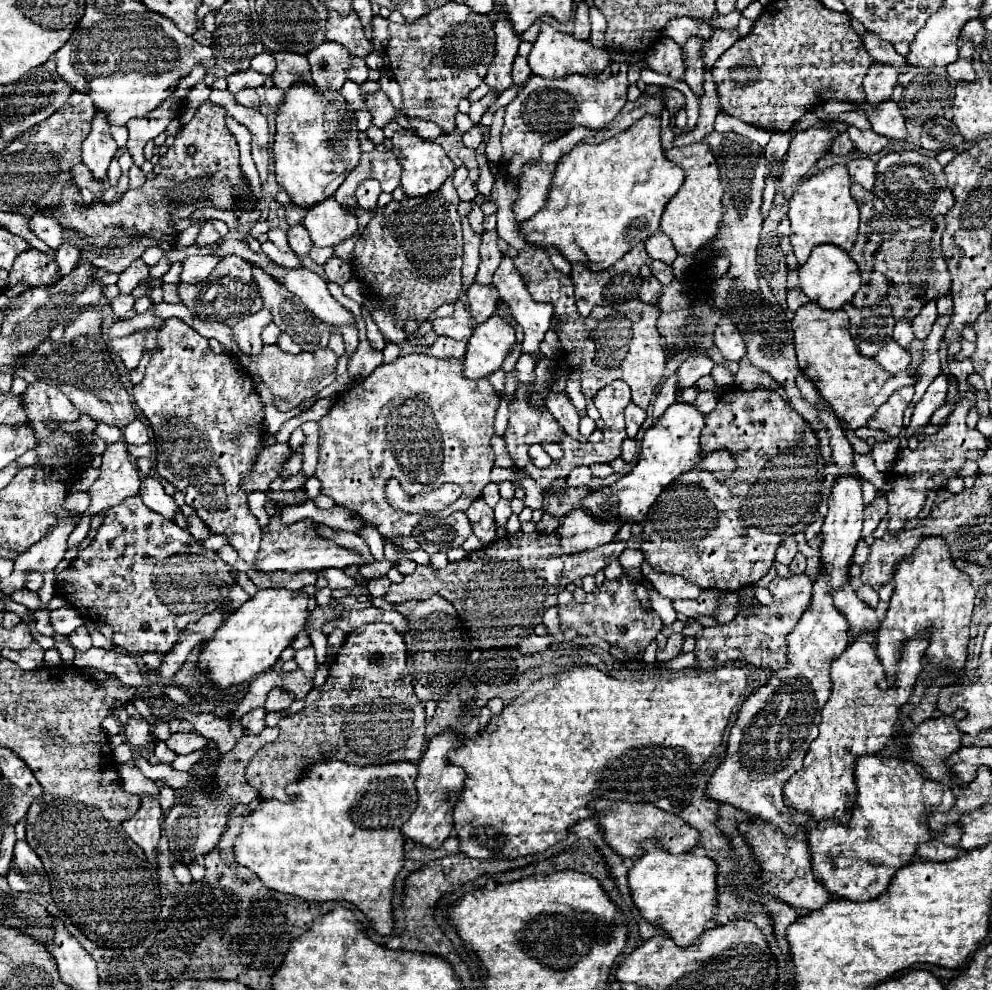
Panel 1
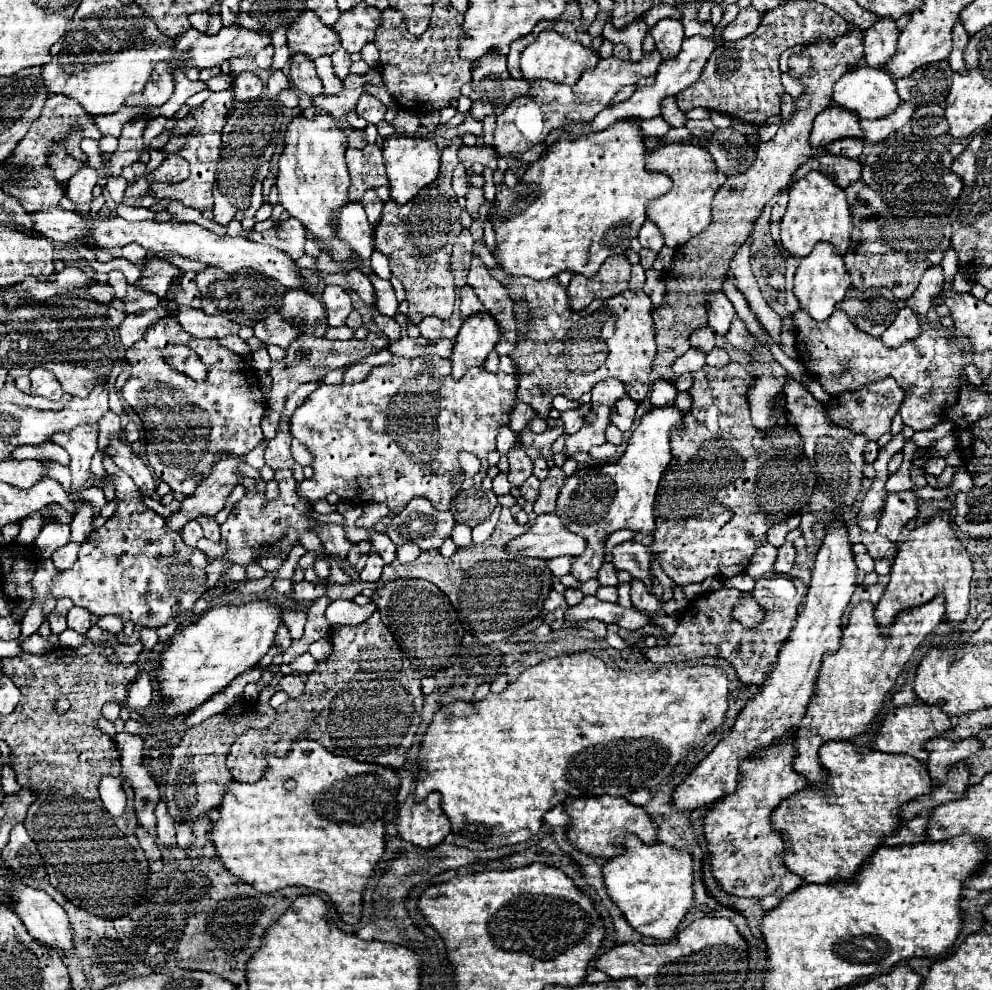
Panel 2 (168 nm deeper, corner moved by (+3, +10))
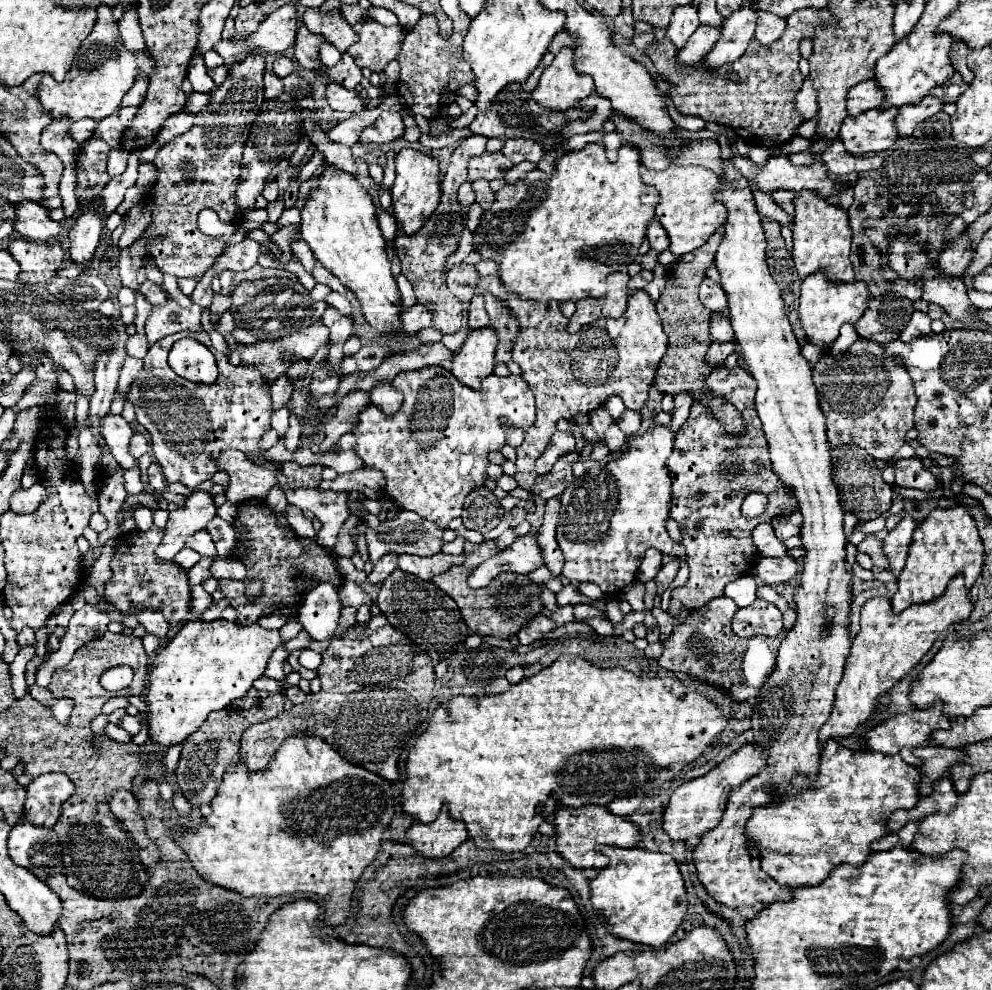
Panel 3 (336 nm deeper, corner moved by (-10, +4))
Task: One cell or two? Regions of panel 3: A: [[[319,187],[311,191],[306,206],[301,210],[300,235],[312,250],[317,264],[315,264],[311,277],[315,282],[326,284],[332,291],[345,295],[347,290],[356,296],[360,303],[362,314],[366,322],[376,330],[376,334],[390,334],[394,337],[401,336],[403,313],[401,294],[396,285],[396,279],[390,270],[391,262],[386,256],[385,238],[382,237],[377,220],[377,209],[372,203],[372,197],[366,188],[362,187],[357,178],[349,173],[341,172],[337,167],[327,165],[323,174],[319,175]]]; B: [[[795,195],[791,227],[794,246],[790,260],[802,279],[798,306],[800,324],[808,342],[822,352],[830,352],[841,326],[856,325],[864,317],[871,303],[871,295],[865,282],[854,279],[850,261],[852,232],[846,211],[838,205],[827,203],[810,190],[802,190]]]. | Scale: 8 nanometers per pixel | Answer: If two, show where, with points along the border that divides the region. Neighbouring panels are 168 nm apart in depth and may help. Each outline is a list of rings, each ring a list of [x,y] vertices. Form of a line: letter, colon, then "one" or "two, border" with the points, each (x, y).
A: two, border (317, 263), (319, 262), (325, 267), (347, 289)
B: two, border (802, 279), (811, 273), (821, 271), (831, 281), (854, 281)

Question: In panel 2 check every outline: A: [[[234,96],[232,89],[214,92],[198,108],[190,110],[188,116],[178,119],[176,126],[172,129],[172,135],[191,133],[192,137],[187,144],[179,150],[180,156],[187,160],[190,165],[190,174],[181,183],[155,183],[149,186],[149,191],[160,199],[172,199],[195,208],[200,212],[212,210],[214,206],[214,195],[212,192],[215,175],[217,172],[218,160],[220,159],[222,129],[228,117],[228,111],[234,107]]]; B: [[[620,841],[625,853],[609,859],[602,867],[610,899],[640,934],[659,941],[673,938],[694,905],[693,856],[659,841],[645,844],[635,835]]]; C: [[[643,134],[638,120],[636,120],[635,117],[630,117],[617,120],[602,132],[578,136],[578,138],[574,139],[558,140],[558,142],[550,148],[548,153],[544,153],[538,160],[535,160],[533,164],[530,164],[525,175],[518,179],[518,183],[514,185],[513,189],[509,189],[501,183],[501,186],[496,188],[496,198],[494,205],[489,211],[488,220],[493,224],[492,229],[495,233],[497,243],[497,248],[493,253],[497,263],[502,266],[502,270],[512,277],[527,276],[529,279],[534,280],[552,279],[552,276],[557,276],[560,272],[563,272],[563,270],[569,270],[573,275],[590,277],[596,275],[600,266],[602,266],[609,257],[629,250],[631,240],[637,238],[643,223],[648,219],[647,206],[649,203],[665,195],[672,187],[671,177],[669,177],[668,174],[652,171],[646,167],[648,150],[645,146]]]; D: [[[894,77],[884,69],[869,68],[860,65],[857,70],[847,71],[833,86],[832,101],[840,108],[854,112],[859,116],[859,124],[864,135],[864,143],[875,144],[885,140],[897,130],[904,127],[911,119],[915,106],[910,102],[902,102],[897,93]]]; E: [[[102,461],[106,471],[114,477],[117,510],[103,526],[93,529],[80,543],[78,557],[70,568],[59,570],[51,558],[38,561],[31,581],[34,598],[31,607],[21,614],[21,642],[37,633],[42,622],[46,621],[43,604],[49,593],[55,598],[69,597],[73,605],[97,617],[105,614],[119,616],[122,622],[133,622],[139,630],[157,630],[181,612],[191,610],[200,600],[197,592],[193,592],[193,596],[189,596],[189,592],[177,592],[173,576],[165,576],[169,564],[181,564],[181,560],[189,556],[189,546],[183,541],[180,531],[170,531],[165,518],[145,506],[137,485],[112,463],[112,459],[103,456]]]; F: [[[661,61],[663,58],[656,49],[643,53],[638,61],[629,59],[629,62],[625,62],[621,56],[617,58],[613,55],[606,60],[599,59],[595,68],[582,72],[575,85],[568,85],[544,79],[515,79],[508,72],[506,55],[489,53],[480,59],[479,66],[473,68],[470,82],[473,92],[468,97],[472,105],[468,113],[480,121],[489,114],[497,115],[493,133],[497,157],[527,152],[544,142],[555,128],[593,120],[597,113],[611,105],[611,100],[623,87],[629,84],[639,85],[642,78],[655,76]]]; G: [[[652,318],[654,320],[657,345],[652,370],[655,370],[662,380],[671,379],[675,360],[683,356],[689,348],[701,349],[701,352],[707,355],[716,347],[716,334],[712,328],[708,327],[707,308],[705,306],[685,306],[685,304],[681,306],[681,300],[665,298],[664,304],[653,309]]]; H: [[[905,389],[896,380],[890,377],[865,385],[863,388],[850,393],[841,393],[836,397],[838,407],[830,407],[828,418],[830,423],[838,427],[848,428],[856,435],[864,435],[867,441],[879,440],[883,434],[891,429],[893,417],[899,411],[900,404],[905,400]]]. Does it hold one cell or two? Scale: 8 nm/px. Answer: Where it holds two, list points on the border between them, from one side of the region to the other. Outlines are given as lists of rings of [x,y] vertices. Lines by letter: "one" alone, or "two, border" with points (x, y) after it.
A: one
B: one
C: one
D: two, border (901, 100), (897, 107), (888, 115), (874, 119), (860, 119)
E: one
F: two, border (528, 81), (527, 93), (518, 95), (497, 115)
G: two, border (707, 327), (698, 327), (689, 336), (688, 342), (692, 346)
H: one

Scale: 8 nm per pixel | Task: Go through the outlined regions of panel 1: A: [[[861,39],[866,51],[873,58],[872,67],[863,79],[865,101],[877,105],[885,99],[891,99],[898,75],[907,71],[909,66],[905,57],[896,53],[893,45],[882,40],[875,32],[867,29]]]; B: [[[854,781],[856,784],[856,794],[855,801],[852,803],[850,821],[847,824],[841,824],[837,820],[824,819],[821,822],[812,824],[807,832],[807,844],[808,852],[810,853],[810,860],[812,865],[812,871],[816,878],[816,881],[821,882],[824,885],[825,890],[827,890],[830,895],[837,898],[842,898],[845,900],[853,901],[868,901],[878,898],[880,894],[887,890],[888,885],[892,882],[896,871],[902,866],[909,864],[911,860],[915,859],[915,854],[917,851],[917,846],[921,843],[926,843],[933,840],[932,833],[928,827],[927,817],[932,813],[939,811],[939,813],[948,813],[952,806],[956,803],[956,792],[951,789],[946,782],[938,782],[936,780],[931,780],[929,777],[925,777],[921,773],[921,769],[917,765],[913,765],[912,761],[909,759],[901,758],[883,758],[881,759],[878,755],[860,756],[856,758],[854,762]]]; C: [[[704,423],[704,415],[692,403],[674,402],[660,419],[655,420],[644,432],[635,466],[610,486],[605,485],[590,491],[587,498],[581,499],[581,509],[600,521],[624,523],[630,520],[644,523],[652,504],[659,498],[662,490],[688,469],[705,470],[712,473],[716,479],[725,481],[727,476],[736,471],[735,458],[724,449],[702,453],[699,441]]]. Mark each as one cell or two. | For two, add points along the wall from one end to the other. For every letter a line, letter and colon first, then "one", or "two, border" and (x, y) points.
A: two, border (873, 61), (890, 63), (900, 73)
B: one
C: one

